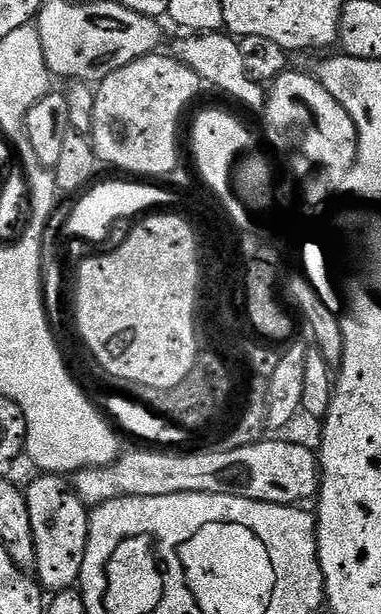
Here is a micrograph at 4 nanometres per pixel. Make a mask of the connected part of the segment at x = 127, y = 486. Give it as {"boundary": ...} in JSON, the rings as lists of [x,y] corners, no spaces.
{"boundary":[[[262,440],[247,444],[243,448],[226,450],[205,450],[202,454],[164,454],[161,448],[141,448],[130,454],[122,453],[117,461],[109,466],[86,468],[77,471],[71,485],[78,498],[86,507],[101,506],[116,498],[150,498],[151,496],[171,496],[183,492],[207,492],[208,494],[226,494],[239,496],[247,500],[270,502],[280,506],[296,506],[305,501],[316,499],[319,489],[319,467],[317,455],[312,449],[300,446],[297,442],[268,442]]]}

